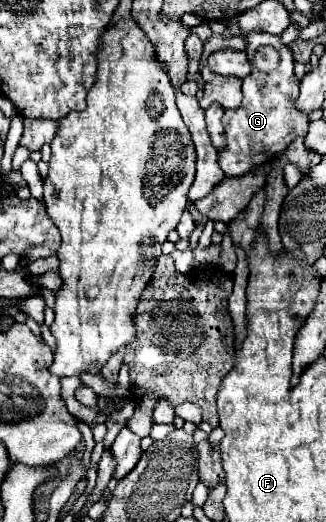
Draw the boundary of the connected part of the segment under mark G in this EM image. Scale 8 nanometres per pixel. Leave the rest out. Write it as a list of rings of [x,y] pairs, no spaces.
[[[251,32],[243,34],[243,38],[247,40],[247,56],[252,72],[251,76],[243,80],[241,106],[223,114],[227,148],[225,152],[219,152],[219,166],[225,176],[243,176],[251,172],[253,166],[269,162],[271,156],[285,152],[285,148],[295,138],[307,136],[309,126],[307,114],[295,108],[295,96],[299,96],[299,80],[293,74],[291,50],[273,34]]]

